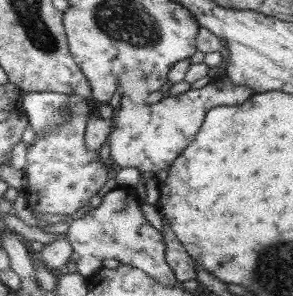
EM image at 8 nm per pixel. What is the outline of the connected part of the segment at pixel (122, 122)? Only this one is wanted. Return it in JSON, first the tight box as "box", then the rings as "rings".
{"box":[108,74,255,174],"rings":[[[219,74],[200,89],[189,89],[188,92],[182,92],[178,96],[168,94],[168,98],[162,98],[154,104],[135,104],[128,97],[121,96],[119,109],[112,119],[113,127],[108,138],[110,143],[109,163],[117,169],[121,167],[136,168],[142,174],[148,171],[156,173],[163,168],[168,168],[176,160],[176,157],[193,141],[208,110],[213,106],[240,105],[255,94],[255,90],[252,90],[252,88],[236,85],[232,83],[228,75]]]}

